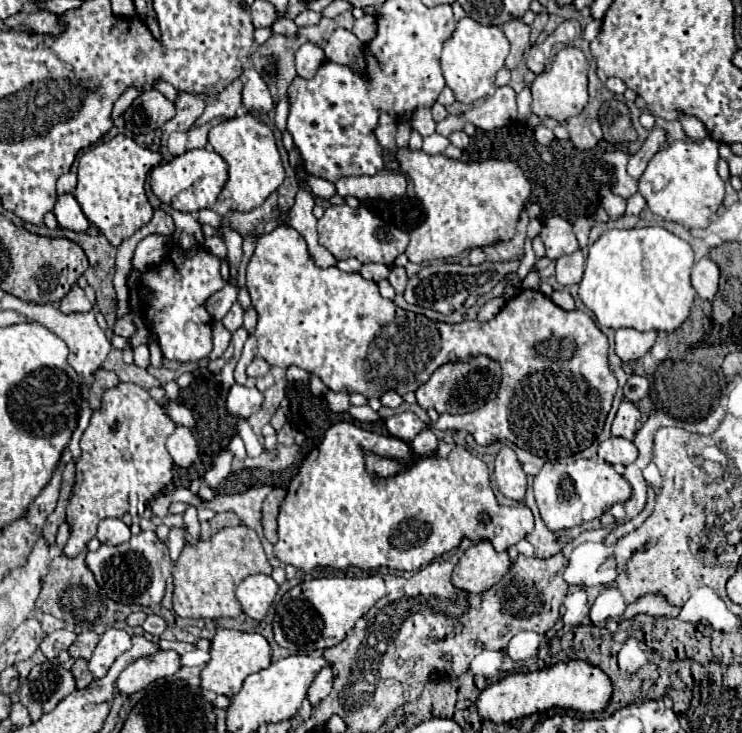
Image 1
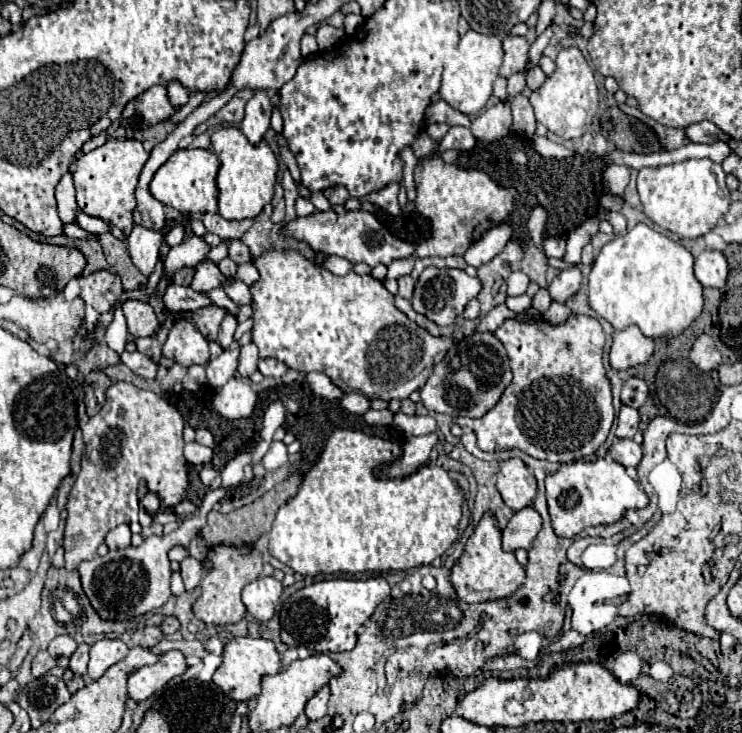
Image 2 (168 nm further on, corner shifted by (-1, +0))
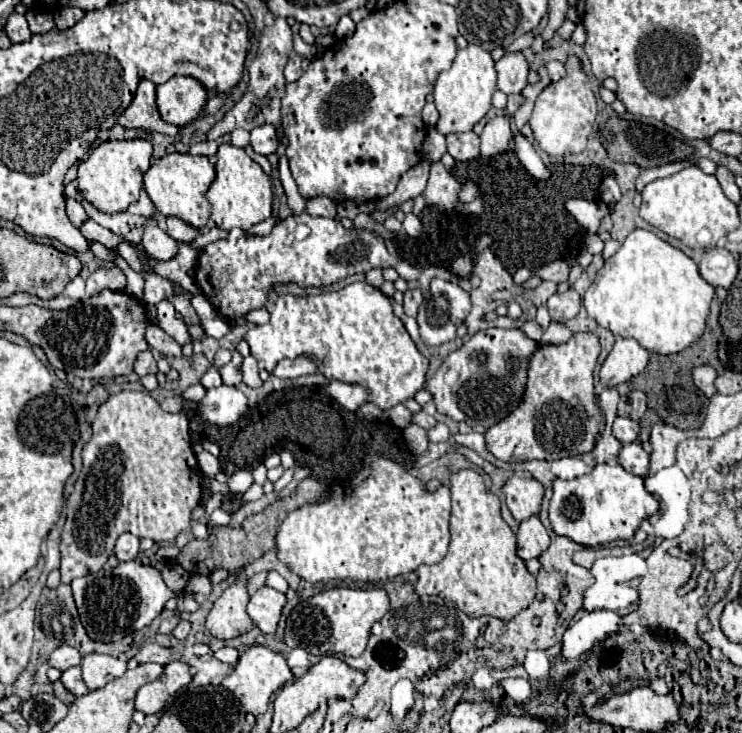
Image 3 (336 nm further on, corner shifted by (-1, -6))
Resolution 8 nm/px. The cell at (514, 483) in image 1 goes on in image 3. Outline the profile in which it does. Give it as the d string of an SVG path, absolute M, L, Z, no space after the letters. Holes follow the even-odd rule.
M512 476L504 482L502 492L506 496L506 504L512 512L512 516L522 522L526 518L530 518L532 514L540 512L540 502L544 496L544 488L538 480L534 478L520 478L520 476Z

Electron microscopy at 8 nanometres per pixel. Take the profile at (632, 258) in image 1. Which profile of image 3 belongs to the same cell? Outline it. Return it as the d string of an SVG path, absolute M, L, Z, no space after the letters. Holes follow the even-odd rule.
M638 228L630 232L624 244L618 248L618 252L604 262L602 270L598 270L582 302L588 316L594 318L600 326L614 332L616 336L634 338L640 342L640 346L644 346L650 352L674 354L688 348L702 336L712 296L714 288L700 278L698 266L692 258L658 238L654 232Z

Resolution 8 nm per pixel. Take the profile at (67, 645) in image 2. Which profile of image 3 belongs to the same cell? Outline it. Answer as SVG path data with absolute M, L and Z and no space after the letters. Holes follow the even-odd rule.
M62 644L62 646L58 646L52 654L50 654L50 658L48 658L48 664L50 666L54 666L54 668L58 668L58 670L68 670L68 668L72 668L72 666L78 666L82 662L82 656L78 654L78 650L76 648L72 648L72 646L68 646L68 644Z

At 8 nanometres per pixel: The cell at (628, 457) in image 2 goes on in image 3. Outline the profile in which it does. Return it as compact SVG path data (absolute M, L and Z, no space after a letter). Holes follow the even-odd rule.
M632 442L632 444L624 444L620 454L618 454L618 462L620 466L636 476L646 476L648 472L648 454L644 452L644 448L640 446L640 442Z

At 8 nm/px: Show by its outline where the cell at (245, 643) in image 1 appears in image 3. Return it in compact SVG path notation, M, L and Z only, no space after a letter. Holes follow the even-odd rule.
M256 644L256 646L248 648L246 652L240 654L234 670L222 680L222 686L224 686L226 690L230 690L230 692L240 700L240 704L244 706L246 712L258 716L258 714L264 714L264 712L266 712L266 706L268 706L270 696L272 696L280 686L284 686L284 684L290 682L290 680L292 680L292 672L290 672L284 656L276 654L274 650L270 650L270 648L266 648L266 646Z

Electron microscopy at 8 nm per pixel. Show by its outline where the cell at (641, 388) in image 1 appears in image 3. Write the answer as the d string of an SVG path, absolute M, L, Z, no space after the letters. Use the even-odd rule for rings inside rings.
M632 390L626 396L620 396L618 416L628 416L632 420L640 420L646 412L646 394L642 390Z

